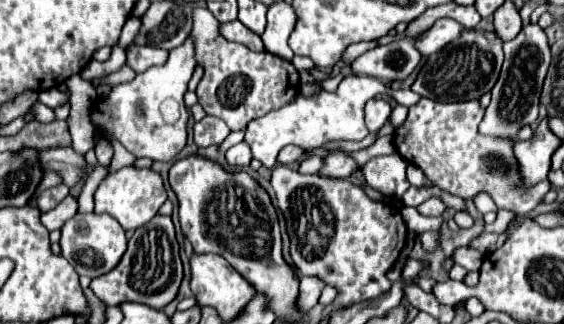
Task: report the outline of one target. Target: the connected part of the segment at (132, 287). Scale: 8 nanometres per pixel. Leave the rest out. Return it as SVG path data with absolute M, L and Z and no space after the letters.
M156 214L156 218L148 222L148 226L140 226L140 230L134 230L120 264L106 276L92 278L90 290L106 306L116 306L120 302L140 302L152 308L164 308L178 296L182 276L184 270L180 260L180 246L174 234L174 224L170 216Z

